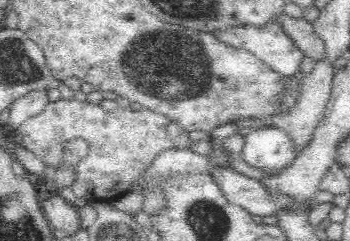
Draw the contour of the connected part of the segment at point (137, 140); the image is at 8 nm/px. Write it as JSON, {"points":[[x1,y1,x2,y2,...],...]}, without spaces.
{"points":[[61,98,49,105,39,115,34,115,21,123,17,129,22,137,21,145,27,148,35,157,50,166,57,166,63,155,63,143,71,137,86,137,90,141,91,149,77,168,77,179,72,190,77,198,91,199,93,197,115,199,128,191,134,180,140,174,144,174,163,151,175,147,191,147,192,141,189,130,181,127,176,120,169,119,168,115,161,112,145,109,138,106,118,107,113,111,107,111,100,105,91,105,86,101,68,100]]}

